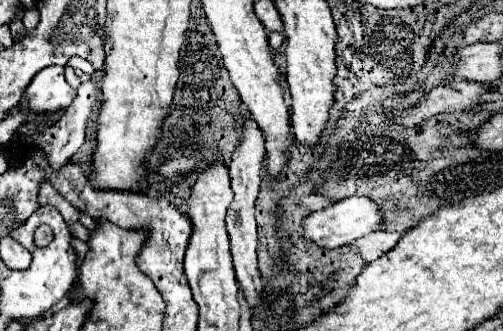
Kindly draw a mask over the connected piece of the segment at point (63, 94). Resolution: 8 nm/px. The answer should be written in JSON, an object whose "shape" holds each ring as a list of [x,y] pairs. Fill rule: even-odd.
{"shape":[[[46,67],[26,87],[28,111],[34,115],[64,111],[76,97],[76,89],[72,89],[64,79],[62,67]]]}

